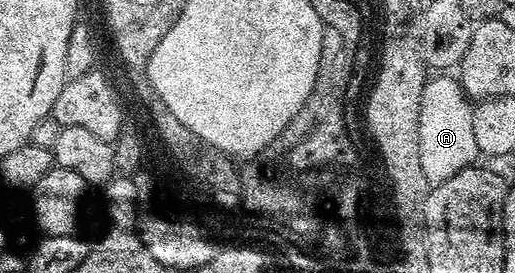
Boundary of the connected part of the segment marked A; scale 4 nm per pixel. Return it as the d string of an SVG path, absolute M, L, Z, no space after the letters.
M439 79L429 84L421 116L421 163L433 185L442 184L451 178L451 174L470 167L476 161L473 159L478 159L473 110L474 105L462 92L457 80Z

